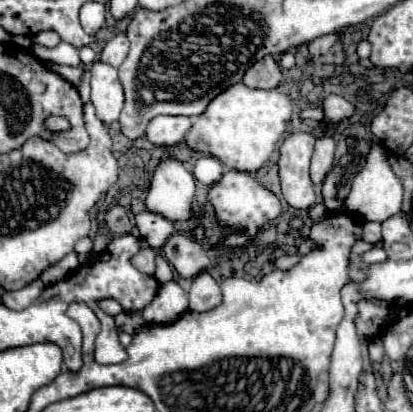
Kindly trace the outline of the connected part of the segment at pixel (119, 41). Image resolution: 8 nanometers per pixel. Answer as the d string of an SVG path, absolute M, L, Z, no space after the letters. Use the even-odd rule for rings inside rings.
M119 33L101 51L101 61L103 63L109 63L111 67L117 69L125 61L127 53L129 53L129 39L127 39L125 33Z

